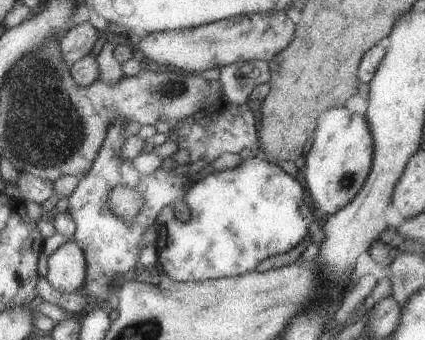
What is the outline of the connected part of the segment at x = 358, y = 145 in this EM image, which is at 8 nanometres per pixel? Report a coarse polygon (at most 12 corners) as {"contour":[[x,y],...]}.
{"contour":[[321,113],[305,184],[327,215],[349,204],[373,164],[366,118]]}

